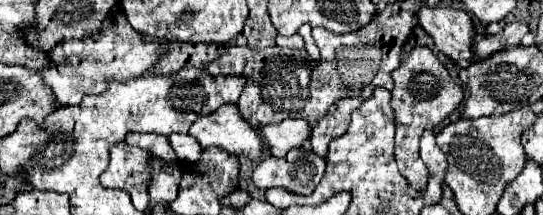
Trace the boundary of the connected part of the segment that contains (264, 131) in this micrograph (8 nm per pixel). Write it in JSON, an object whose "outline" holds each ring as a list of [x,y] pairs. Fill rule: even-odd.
{"outline":[[[286,119],[280,123],[268,123],[258,127],[264,143],[268,141],[270,155],[284,157],[290,149],[300,147],[310,137],[310,127],[304,119]]]}

